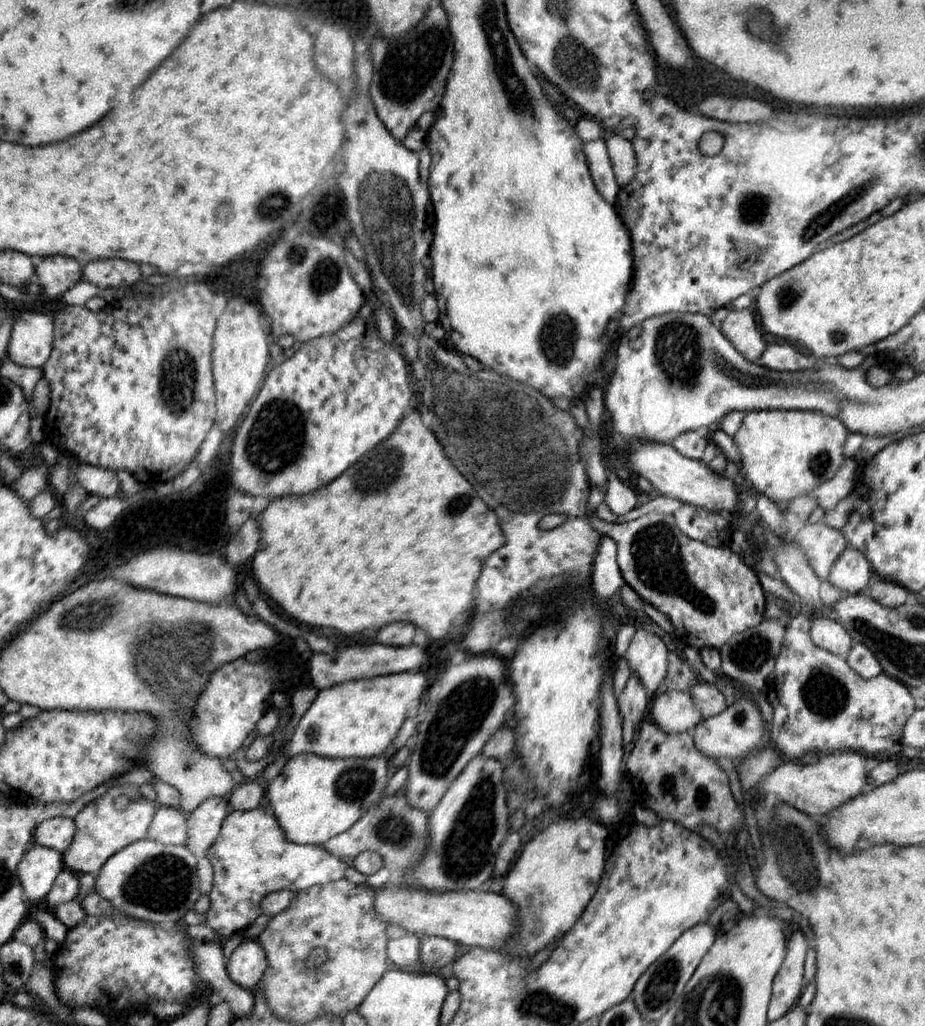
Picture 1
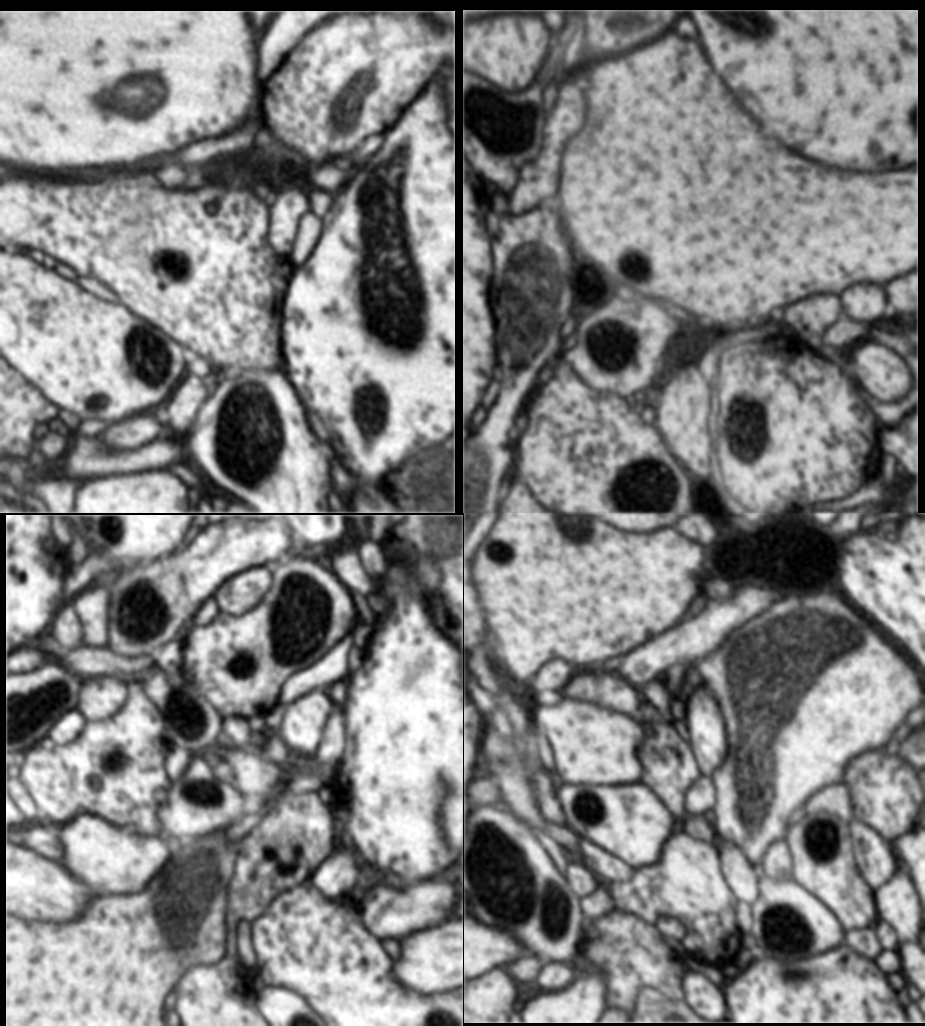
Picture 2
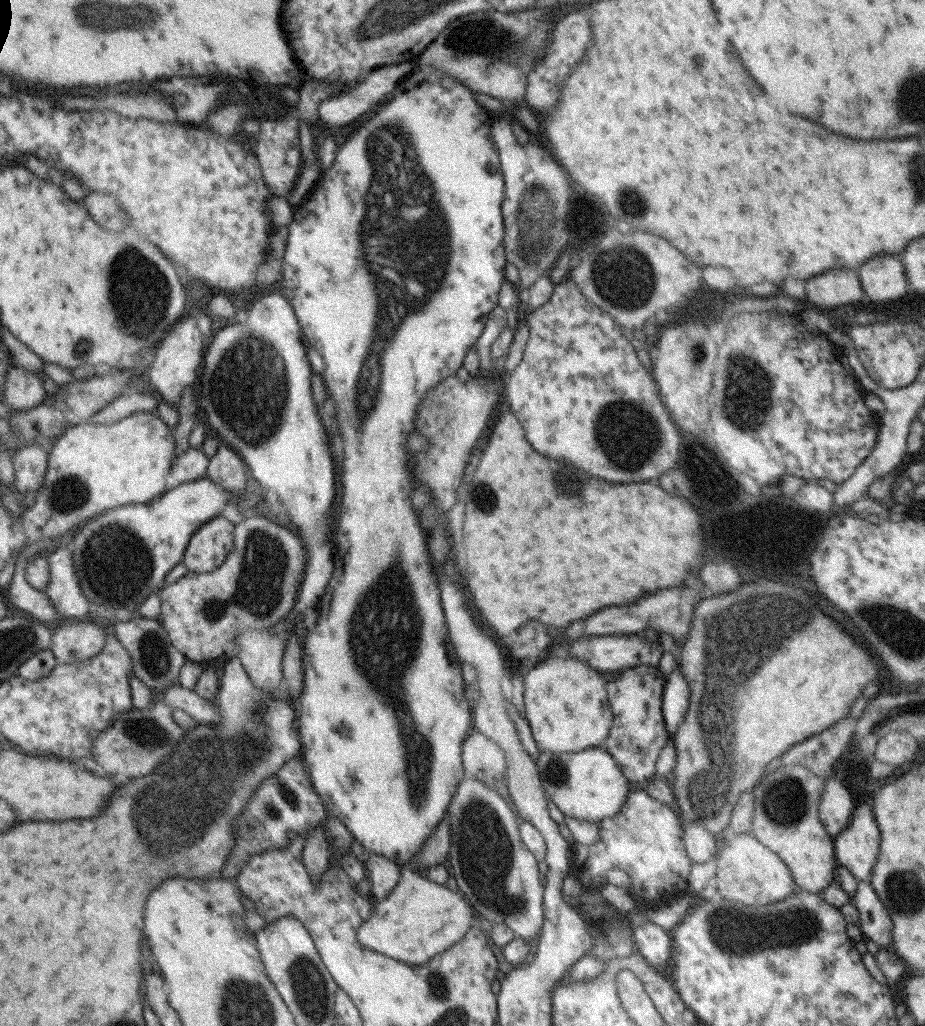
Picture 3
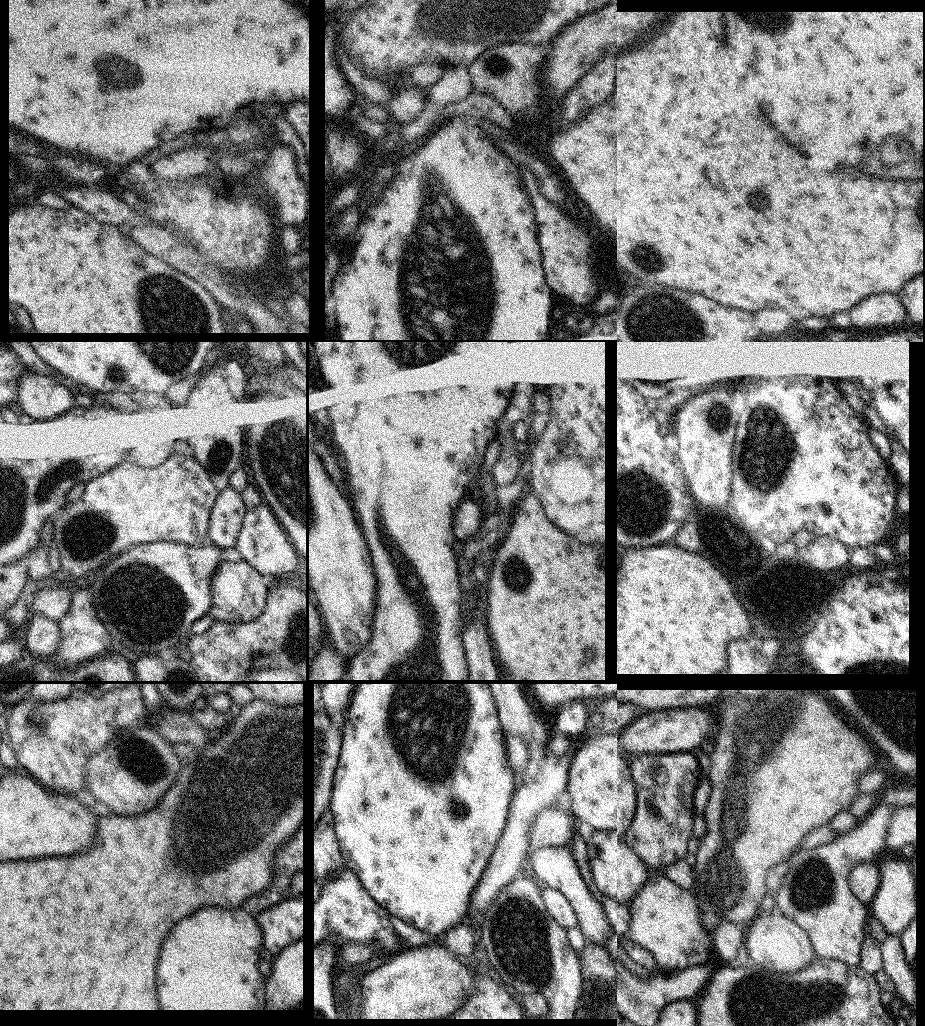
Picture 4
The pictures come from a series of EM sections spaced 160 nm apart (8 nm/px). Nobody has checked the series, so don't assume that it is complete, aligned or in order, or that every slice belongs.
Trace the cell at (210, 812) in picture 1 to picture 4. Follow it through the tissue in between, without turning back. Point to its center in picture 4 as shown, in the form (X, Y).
(727, 938)

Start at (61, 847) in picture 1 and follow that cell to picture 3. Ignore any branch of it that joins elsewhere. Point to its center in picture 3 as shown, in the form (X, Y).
(837, 806)

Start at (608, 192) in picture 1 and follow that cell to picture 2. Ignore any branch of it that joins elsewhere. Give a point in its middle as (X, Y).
(310, 231)

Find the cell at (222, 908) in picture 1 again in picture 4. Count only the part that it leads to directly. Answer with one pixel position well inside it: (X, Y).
(666, 920)

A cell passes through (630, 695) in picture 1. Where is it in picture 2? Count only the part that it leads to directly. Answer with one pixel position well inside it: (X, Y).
(332, 748)

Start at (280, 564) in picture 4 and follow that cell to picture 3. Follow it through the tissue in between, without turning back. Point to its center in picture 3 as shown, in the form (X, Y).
(225, 466)

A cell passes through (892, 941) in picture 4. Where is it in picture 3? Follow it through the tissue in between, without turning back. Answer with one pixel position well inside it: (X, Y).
(876, 924)

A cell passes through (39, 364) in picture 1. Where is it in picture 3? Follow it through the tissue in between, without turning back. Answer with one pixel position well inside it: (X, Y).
(892, 354)

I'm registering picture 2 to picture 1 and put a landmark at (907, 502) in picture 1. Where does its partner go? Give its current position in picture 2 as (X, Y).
(24, 564)

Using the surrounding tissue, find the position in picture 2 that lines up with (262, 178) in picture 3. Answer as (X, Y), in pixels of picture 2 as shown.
(255, 244)

